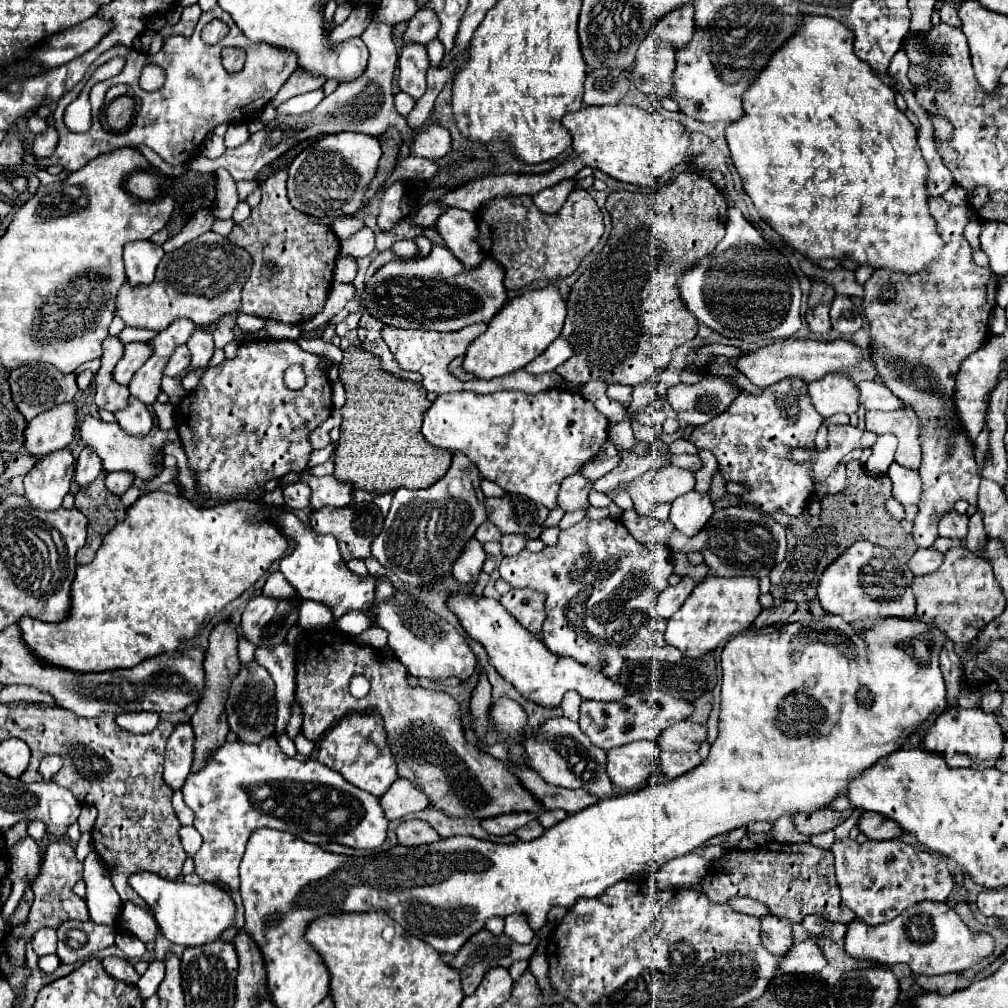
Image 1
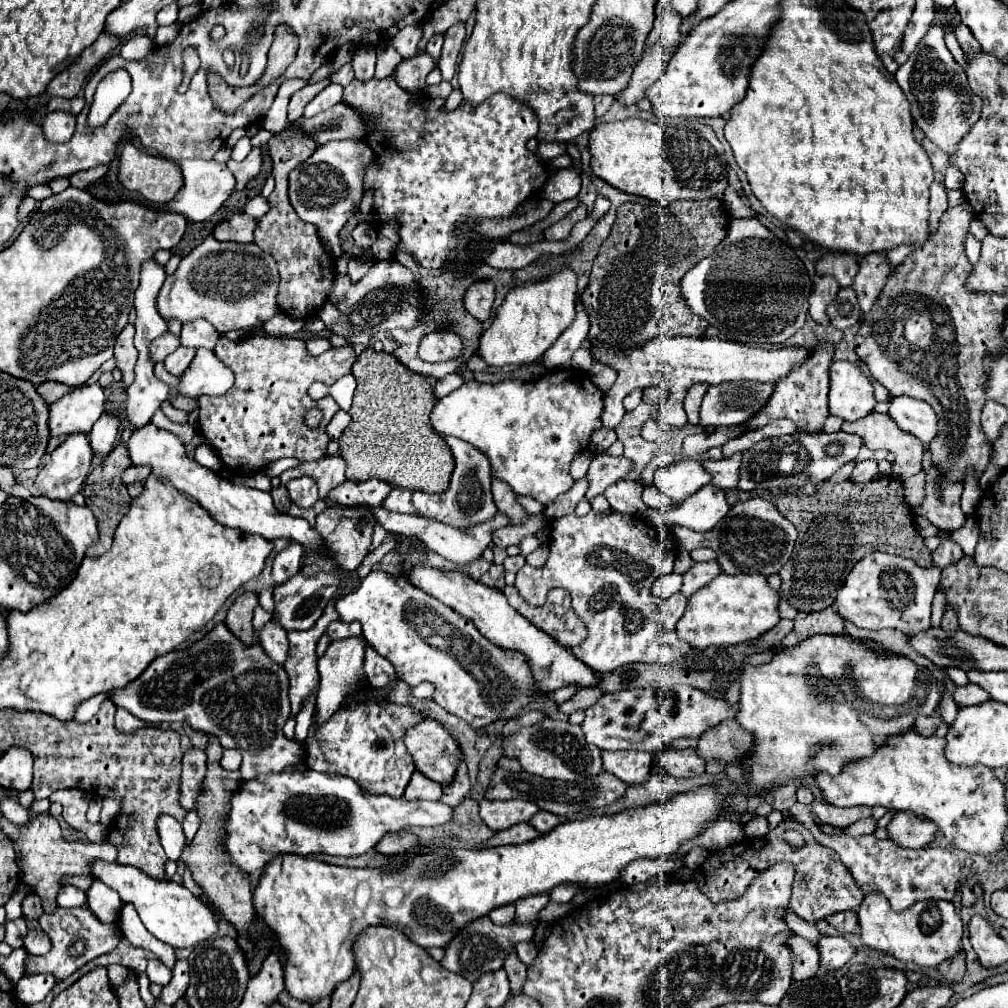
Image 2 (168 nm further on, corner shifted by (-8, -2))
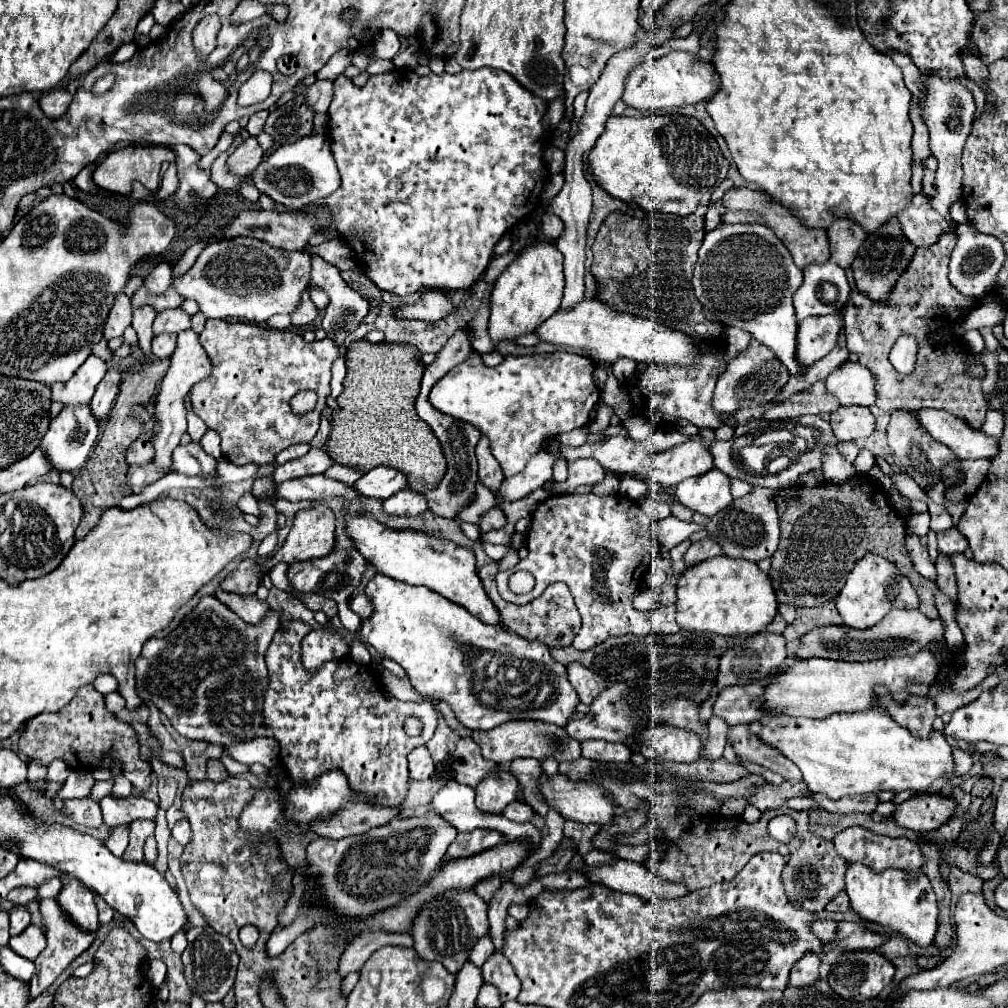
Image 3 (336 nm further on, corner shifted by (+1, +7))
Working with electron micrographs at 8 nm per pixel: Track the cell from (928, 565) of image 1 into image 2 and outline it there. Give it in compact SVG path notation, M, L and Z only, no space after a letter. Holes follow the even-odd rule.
M944 539L944 541L938 545L938 549L932 553L934 565L940 567L940 569L956 563L962 555L964 555L962 547L960 547L956 541L952 541L952 539Z

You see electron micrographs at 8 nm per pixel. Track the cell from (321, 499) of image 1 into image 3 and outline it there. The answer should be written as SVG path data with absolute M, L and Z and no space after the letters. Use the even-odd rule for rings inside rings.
M377 466L373 470L369 470L367 474L363 474L355 484L353 488L363 494L363 496L369 496L369 498L389 498L393 492L397 490L403 490L407 488L407 478L395 470L395 468L389 468L389 466Z

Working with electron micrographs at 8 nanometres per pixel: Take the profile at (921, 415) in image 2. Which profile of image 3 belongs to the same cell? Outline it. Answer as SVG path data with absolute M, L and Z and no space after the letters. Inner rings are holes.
M935 408L911 410L917 422L941 444L949 446L959 460L977 460L977 458L993 458L999 450L997 440L983 432L973 432L973 428L965 428L957 416L949 416L949 412L941 412Z

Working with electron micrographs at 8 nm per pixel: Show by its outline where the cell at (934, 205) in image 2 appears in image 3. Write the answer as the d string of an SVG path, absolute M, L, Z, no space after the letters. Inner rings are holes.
M923 192L913 196L911 206L905 212L901 212L897 220L903 230L903 236L913 246L923 246L923 248L937 242L937 236L941 232L953 230L953 226L931 208L931 200Z

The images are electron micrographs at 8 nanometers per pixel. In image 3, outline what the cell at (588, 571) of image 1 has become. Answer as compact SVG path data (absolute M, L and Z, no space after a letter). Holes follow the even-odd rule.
M555 494L549 496L545 502L537 506L533 512L531 528L527 534L527 550L529 556L525 560L519 560L519 564L507 572L497 574L497 588L499 594L513 604L524 605L539 597L547 586L553 582L565 582L575 598L577 610L581 614L581 630L573 640L573 648L577 650L591 650L597 644L605 642L613 636L647 636L651 632L657 634L677 634L679 626L675 622L675 604L661 604L651 612L641 612L633 606L633 594L639 590L641 580L647 570L653 568L655 554L657 554L657 542L653 536L653 520L641 510L641 506L621 494L613 496L575 496L575 494ZM517 570L529 570L533 574L536 584L529 594L513 594L509 590L509 576Z

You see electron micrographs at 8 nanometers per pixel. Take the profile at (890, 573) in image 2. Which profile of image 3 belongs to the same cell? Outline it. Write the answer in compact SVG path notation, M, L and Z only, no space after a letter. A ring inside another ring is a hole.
M865 554L847 576L845 586L835 596L835 606L843 618L843 624L851 628L869 628L877 624L891 608L917 608L919 598L911 582L899 572L899 568L879 554Z

